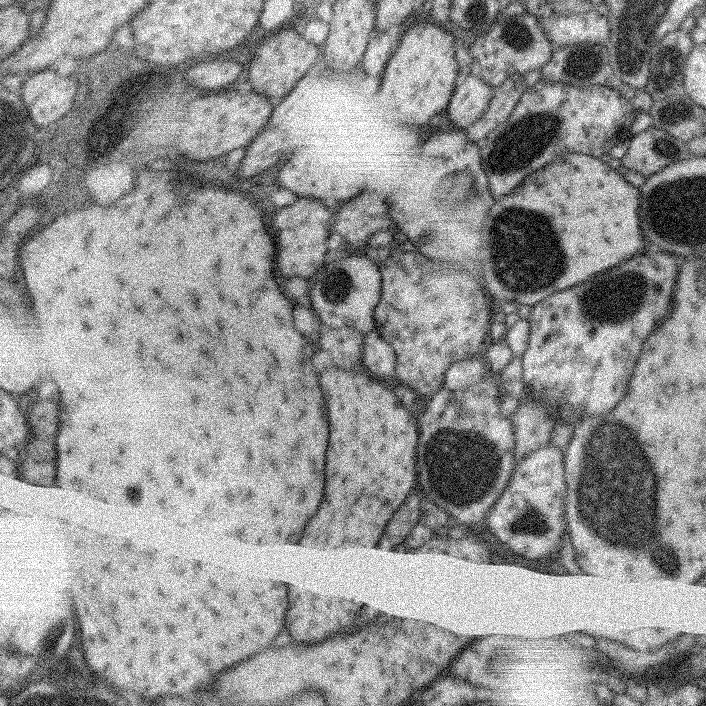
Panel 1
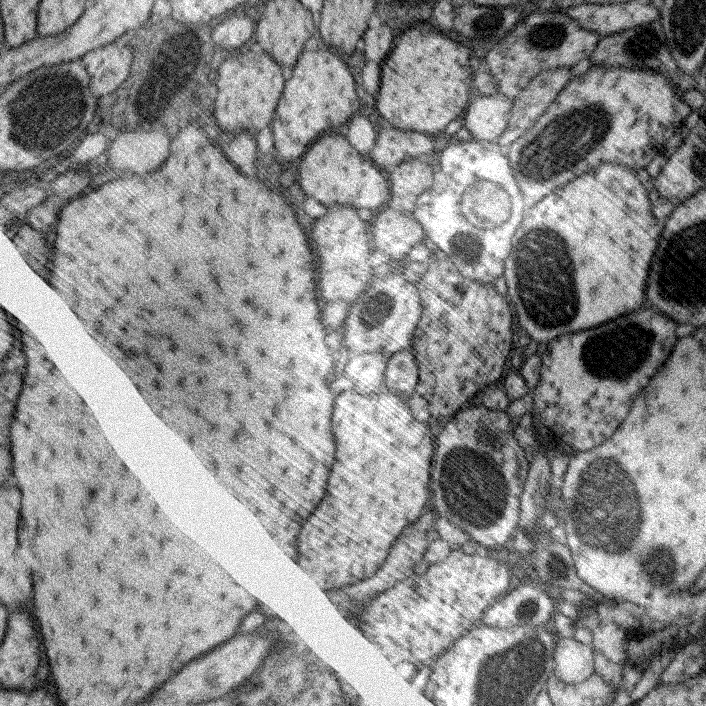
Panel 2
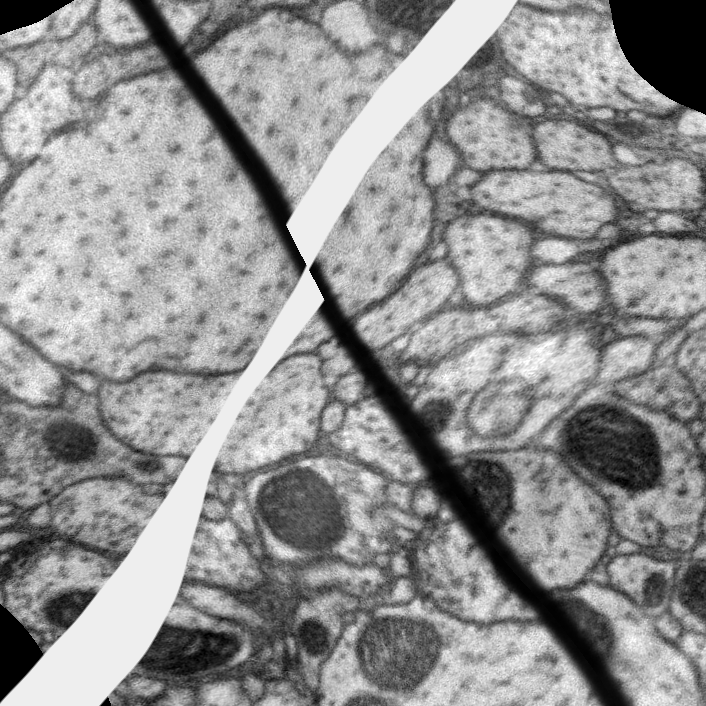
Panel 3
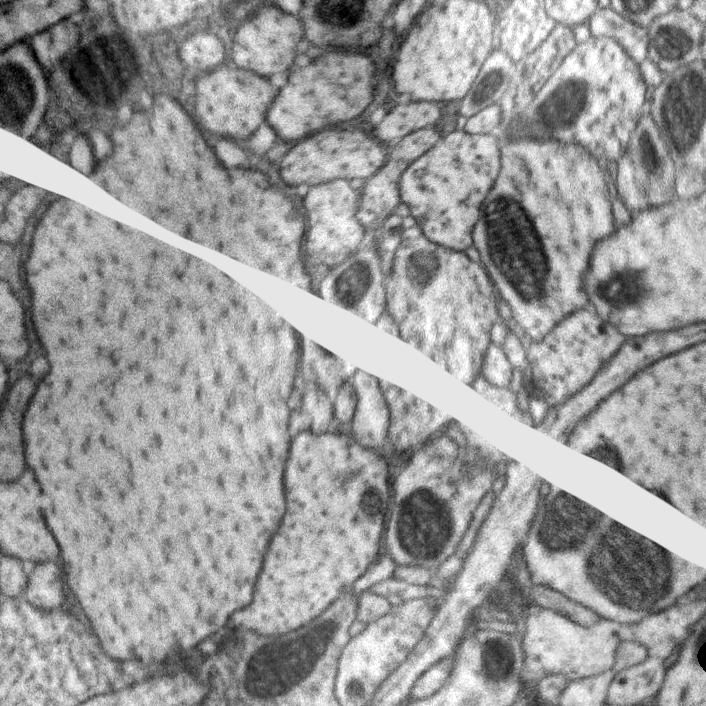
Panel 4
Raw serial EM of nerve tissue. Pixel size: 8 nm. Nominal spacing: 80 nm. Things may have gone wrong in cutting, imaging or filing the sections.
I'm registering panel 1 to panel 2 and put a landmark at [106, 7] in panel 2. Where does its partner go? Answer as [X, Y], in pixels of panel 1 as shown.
[50, 35]

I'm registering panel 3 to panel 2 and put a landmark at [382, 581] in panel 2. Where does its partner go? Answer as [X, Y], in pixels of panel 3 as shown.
[135, 465]

